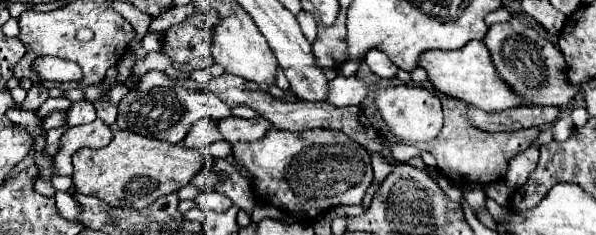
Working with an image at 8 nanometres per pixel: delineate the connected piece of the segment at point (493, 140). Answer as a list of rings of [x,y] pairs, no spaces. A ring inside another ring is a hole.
[[[439,93],[439,99],[443,103],[443,115],[445,115],[445,125],[443,131],[429,141],[429,153],[433,153],[437,157],[437,167],[441,169],[441,173],[457,183],[477,183],[477,185],[489,185],[495,181],[503,179],[503,173],[507,173],[507,163],[523,153],[533,139],[537,137],[539,129],[521,129],[521,131],[513,131],[513,133],[485,133],[479,131],[475,127],[471,127],[471,123],[467,121],[467,103],[449,97],[445,93]]]

